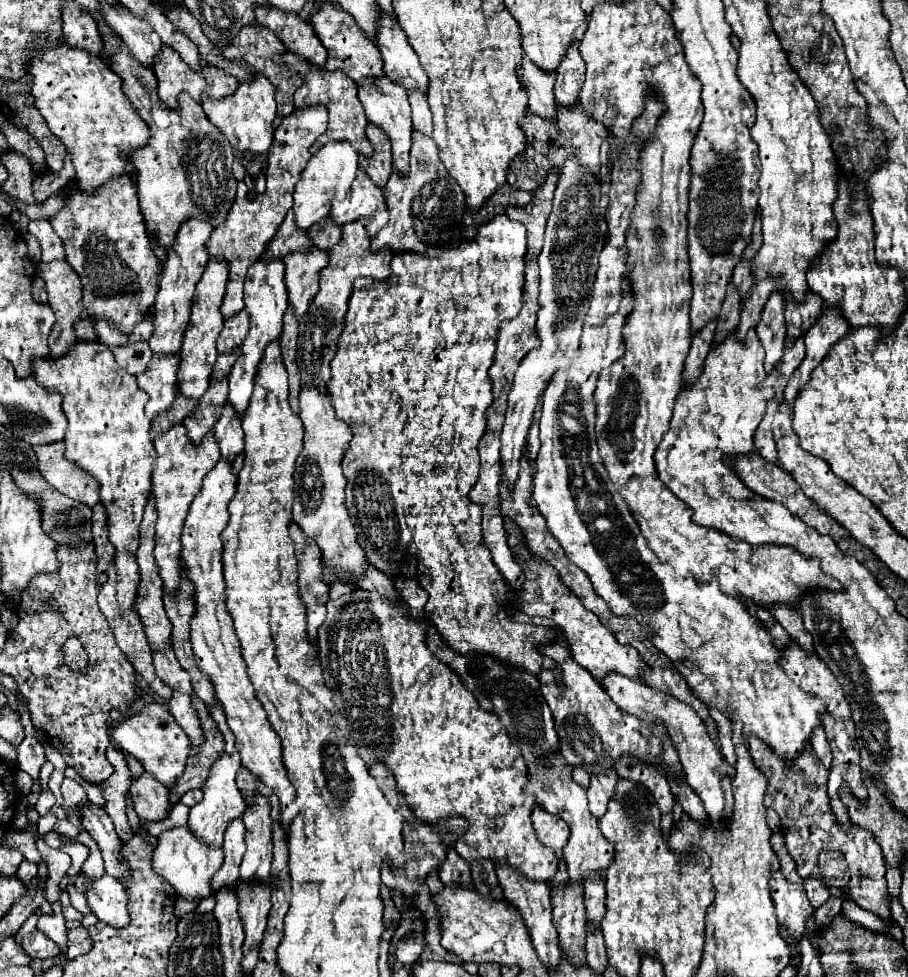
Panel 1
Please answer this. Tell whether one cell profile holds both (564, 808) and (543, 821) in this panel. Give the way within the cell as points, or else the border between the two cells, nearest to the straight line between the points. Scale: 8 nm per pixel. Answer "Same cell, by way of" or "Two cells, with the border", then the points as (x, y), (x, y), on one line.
Two cells, with the border (536, 805), (564, 820), (570, 828), (571, 835), (567, 845), (563, 848), (562, 857)

